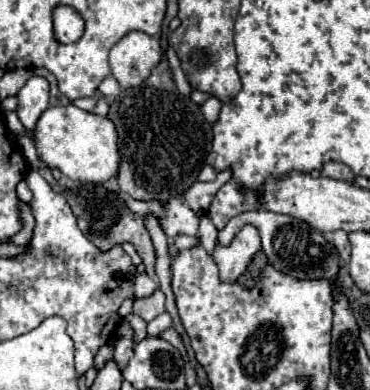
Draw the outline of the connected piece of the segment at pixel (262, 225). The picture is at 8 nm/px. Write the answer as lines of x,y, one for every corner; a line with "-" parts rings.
255,209
255,211
247,211
241,213
237,217
233,217
221,231
219,231
219,243
221,245
229,245
231,239
235,237
235,233
245,225
251,223
259,229
261,241
263,241
263,251
267,255
267,259
281,271
291,273
293,277
331,277
335,279
337,271
339,271
339,257
335,253
335,247
323,237
323,233
315,231
313,227
309,227
305,221
299,221
295,217
289,215
277,215
265,209

